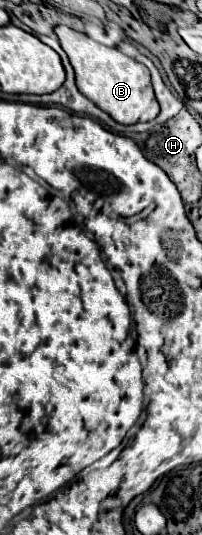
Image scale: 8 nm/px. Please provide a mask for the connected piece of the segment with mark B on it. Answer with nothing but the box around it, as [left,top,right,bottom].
[54,26,160,124]

